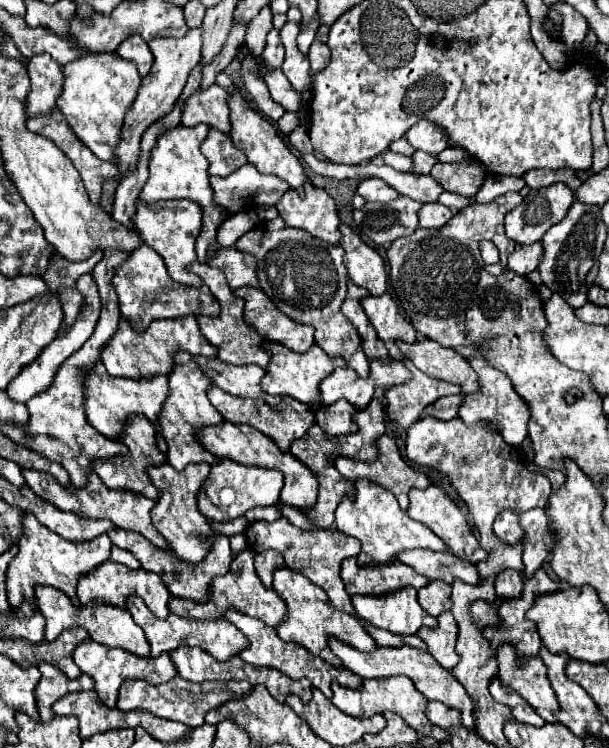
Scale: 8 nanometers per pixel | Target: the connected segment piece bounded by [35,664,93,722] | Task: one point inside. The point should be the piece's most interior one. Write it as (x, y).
(53, 685)

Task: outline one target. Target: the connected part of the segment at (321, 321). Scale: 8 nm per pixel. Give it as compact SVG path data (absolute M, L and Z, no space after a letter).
M281 218L259 224L249 230L237 248L251 252L257 258L257 276L261 290L275 302L275 306L293 318L295 322L315 328L315 342L329 356L341 356L349 368L353 368L361 378L369 376L369 358L361 348L361 338L357 330L345 316L341 316L341 304L347 292L347 276L341 246L331 246L305 230L289 228Z

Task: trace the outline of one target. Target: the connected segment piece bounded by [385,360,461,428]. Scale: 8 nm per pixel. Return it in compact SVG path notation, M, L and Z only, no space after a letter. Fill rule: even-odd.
M405 360L405 366L413 372L411 382L403 386L395 386L387 390L387 414L391 420L401 424L403 428L409 428L415 424L421 416L421 412L435 402L441 396L449 394L459 394L461 386L445 382L445 380L435 380L423 374L419 368L415 368L409 360Z

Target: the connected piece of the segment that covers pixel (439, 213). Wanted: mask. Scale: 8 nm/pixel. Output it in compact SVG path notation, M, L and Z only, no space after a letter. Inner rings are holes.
M439 202L423 204L419 210L419 226L421 228L441 228L451 220L453 212L447 206L441 206Z

